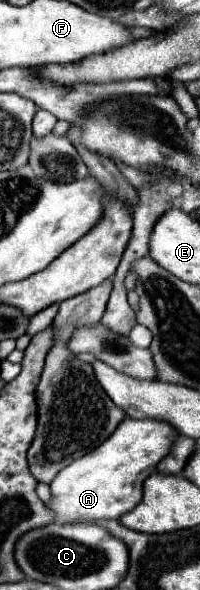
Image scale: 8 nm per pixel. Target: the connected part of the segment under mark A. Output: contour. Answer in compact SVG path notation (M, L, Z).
M125 418L105 444L99 444L93 452L73 460L51 482L53 500L49 508L57 514L57 522L117 520L121 514L131 512L141 502L145 478L155 472L157 464L165 458L165 452L169 452L173 436L179 434L173 432L169 424L161 424L161 420Z

